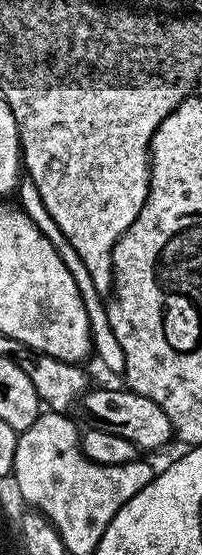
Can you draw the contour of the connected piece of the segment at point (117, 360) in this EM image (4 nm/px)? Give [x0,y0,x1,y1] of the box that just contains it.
[17,178,125,377]

